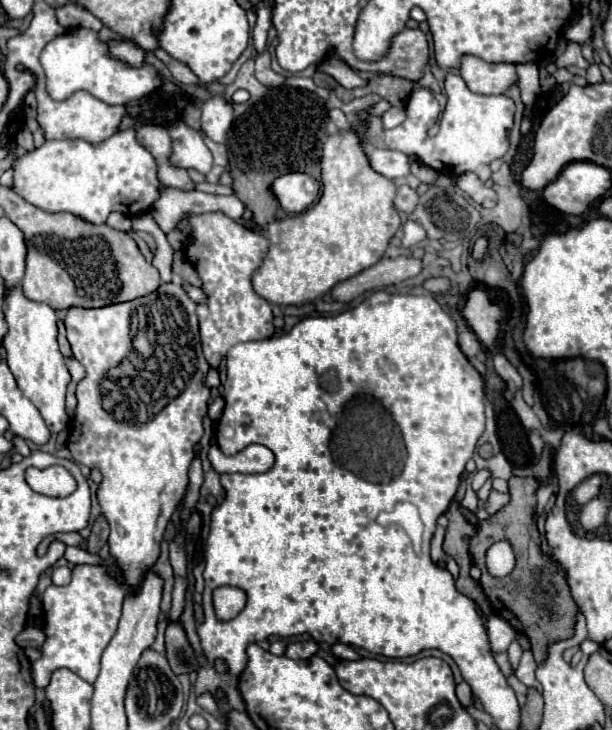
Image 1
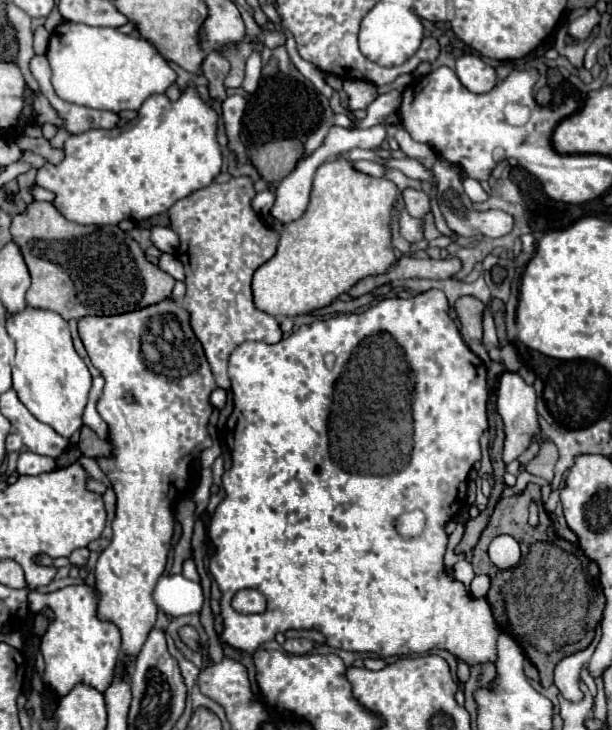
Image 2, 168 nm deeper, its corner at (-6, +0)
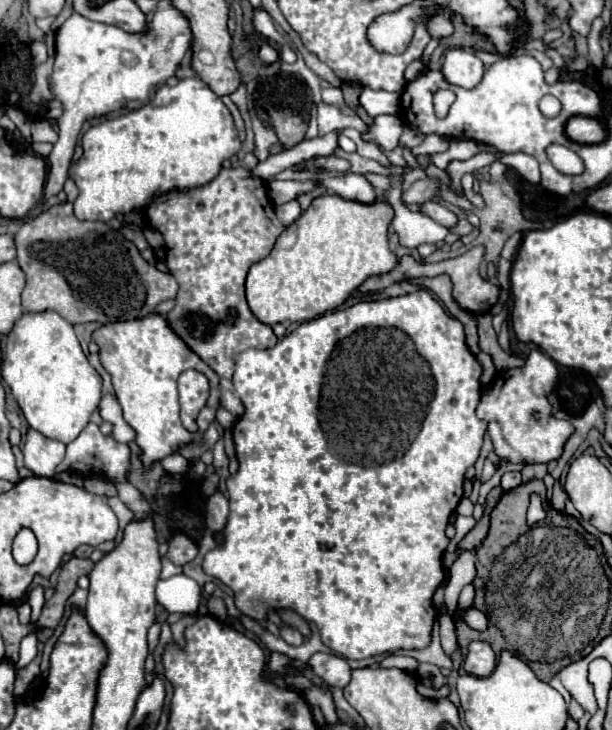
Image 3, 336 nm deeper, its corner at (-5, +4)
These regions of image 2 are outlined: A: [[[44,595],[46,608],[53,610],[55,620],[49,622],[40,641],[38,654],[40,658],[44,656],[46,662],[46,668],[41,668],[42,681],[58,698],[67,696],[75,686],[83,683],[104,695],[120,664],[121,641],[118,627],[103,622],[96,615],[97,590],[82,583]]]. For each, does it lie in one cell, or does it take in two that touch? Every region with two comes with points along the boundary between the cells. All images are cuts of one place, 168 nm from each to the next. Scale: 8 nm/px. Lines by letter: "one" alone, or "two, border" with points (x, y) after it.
A: one

